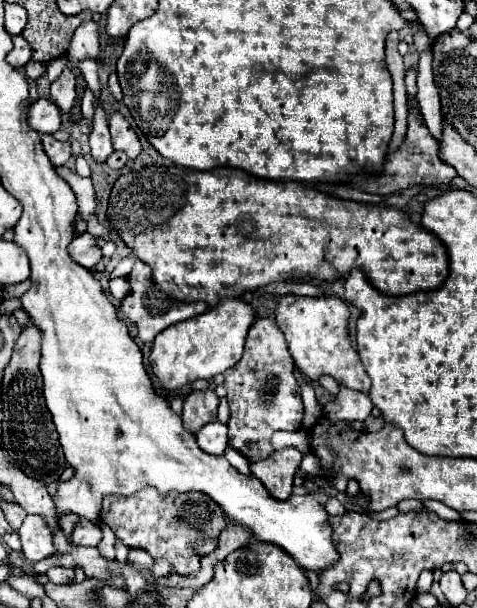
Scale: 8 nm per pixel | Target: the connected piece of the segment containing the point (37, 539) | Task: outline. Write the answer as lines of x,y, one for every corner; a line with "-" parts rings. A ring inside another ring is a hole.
27,515
19,527
19,537
23,543
23,555
29,561
41,561
55,553
51,543
51,531
45,527
45,521
39,515

